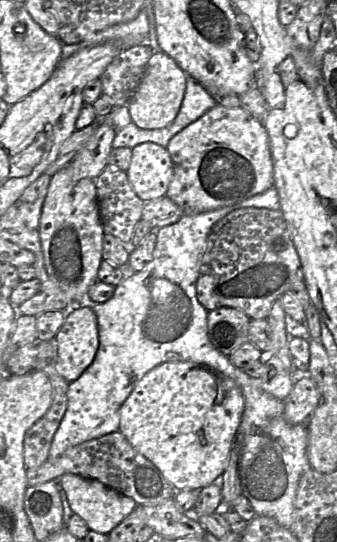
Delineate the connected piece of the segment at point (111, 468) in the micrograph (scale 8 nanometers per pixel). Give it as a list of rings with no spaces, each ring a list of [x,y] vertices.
[[[119,431],[72,446],[59,456],[48,458],[39,467],[26,469],[27,485],[36,486],[50,480],[57,480],[59,483],[59,478],[66,473],[76,474],[87,479],[98,480],[107,487],[134,499],[137,506],[157,505],[166,499],[171,497],[174,498],[176,493],[176,490],[173,488],[170,482],[164,478],[163,474],[158,470],[158,468],[136,449],[134,449],[126,437]]]

